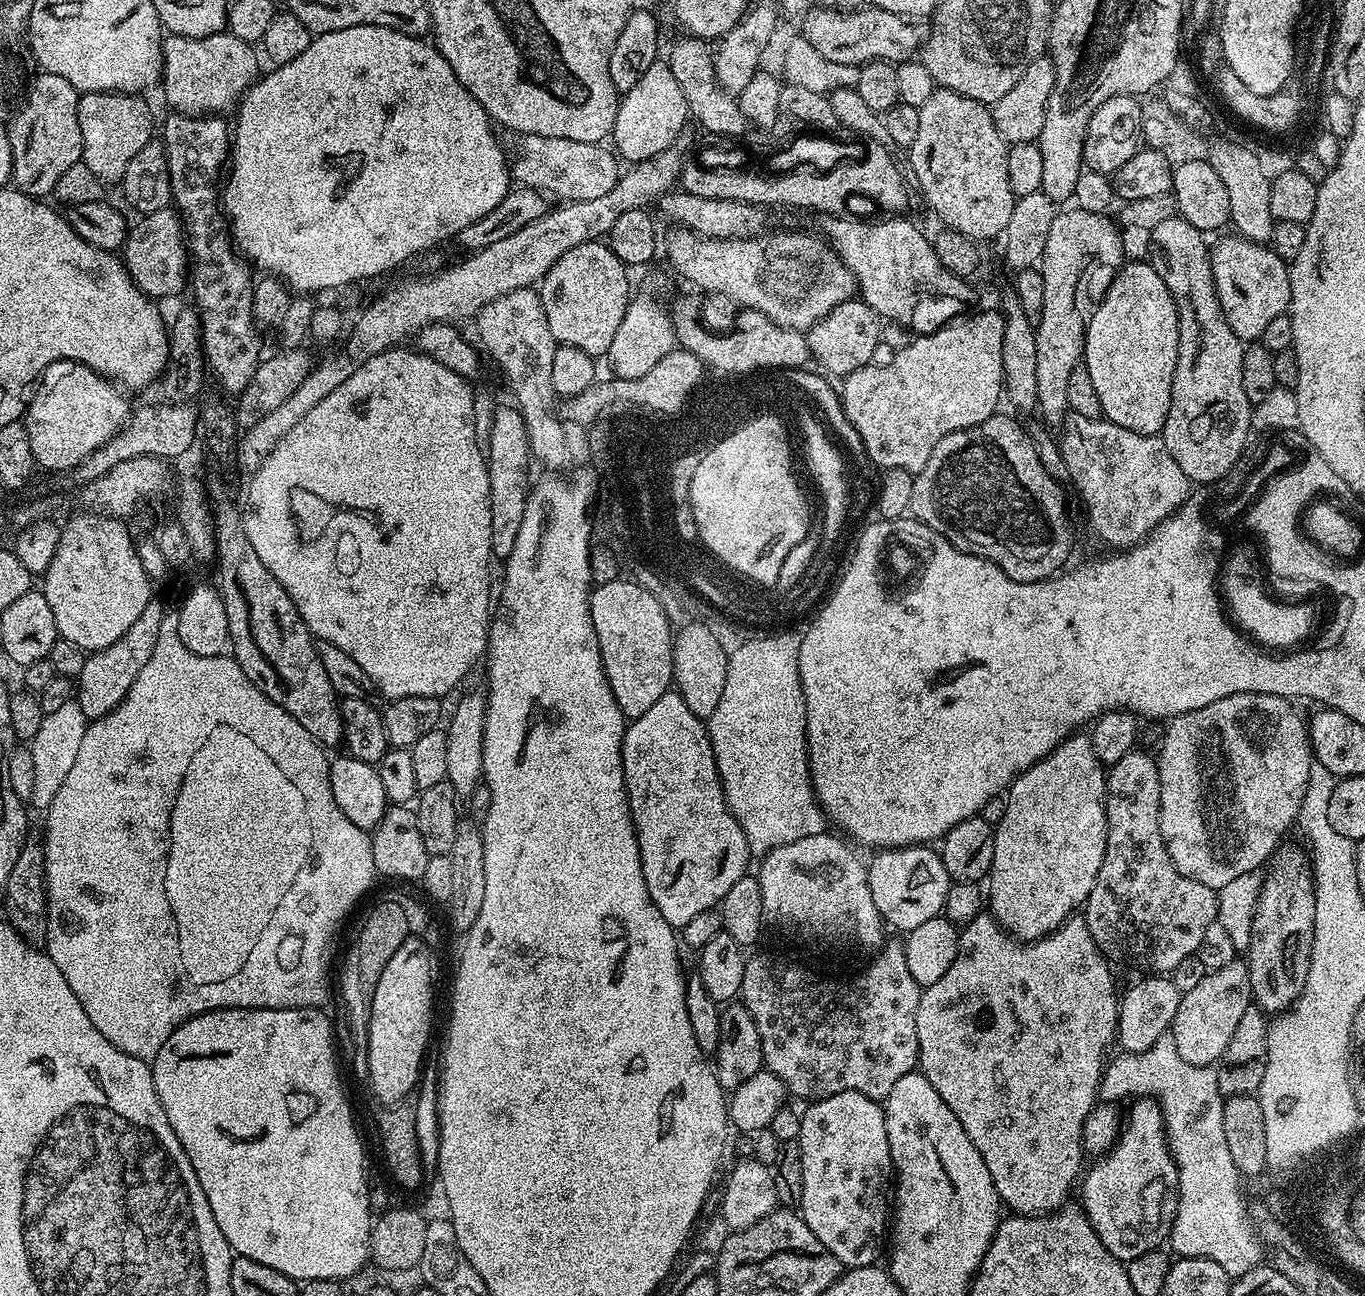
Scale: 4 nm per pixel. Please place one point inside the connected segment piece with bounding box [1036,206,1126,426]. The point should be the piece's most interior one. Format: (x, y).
(1084, 251)

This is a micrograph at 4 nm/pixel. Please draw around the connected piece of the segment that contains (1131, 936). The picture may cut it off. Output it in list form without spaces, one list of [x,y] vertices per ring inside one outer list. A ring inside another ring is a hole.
[[[1140,751],[1122,754],[1107,769],[1104,782],[1104,809],[1108,819],[1106,854],[1082,915],[1098,950],[1109,961],[1121,960],[1132,968],[1141,968],[1144,974],[1172,974],[1187,956],[1194,955],[1203,946],[1208,931],[1217,923],[1219,898],[1217,889],[1186,878],[1174,866],[1160,829],[1160,765],[1153,753],[1151,756]]]

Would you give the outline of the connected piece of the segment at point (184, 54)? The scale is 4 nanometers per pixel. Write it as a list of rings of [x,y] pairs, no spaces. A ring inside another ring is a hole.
[[[227,30],[210,34],[206,38],[168,34],[163,37],[163,42],[162,89],[164,88],[164,96],[168,99],[169,109],[181,112],[184,116],[224,114],[227,113],[227,108],[235,109],[248,86],[256,83],[262,72],[257,49],[242,42],[242,38],[234,38]]]

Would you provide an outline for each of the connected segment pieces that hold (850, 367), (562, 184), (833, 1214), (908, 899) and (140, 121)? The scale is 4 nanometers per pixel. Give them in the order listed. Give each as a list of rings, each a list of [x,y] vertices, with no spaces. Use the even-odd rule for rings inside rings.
[[[853,298],[842,302],[842,306],[834,306],[826,318],[822,318],[813,328],[809,328],[806,335],[808,338],[808,354],[813,361],[817,360],[829,377],[843,378],[850,375],[854,370],[865,368],[871,363],[874,348],[882,340],[880,334],[881,317],[876,315],[871,306],[859,298]]]
[[[516,134],[511,139],[509,144],[507,141],[506,152],[510,157],[513,181],[549,197],[557,196],[557,201],[602,198],[602,194],[610,194],[612,187],[620,181],[622,168],[617,157],[600,144],[574,142],[570,138],[546,138],[538,134]]]
[[[843,1092],[809,1103],[800,1117],[798,1139],[802,1154],[802,1198],[798,1215],[814,1230],[814,1238],[838,1258],[845,1269],[865,1268],[881,1259],[886,1244],[886,1225],[890,1220],[890,1181],[894,1176],[890,1142],[886,1134],[884,1109],[866,1094]]]
[[[935,847],[885,848],[873,856],[876,857],[866,864],[870,898],[874,898],[874,906],[878,906],[878,914],[889,929],[897,928],[900,934],[907,934],[922,926],[922,922],[930,922],[930,918],[943,913],[946,894],[953,881],[949,880]]]
[[[86,92],[78,102],[78,125],[82,132],[82,161],[103,182],[118,182],[134,154],[154,138],[152,112],[145,97],[130,92]]]

